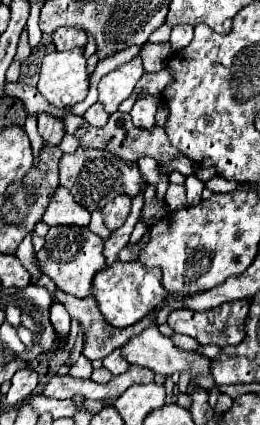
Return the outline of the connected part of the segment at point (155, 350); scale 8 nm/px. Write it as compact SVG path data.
M148 327L146 331L142 331L140 335L132 337L124 347L122 347L122 355L134 363L134 365L140 365L140 367L148 367L152 369L154 373L162 375L162 377L172 377L174 373L182 375L182 373L188 373L190 375L190 383L194 383L198 377L202 375L210 375L210 365L212 365L212 359L198 353L198 351L184 351L184 349L178 349L168 337L160 335L158 327Z

